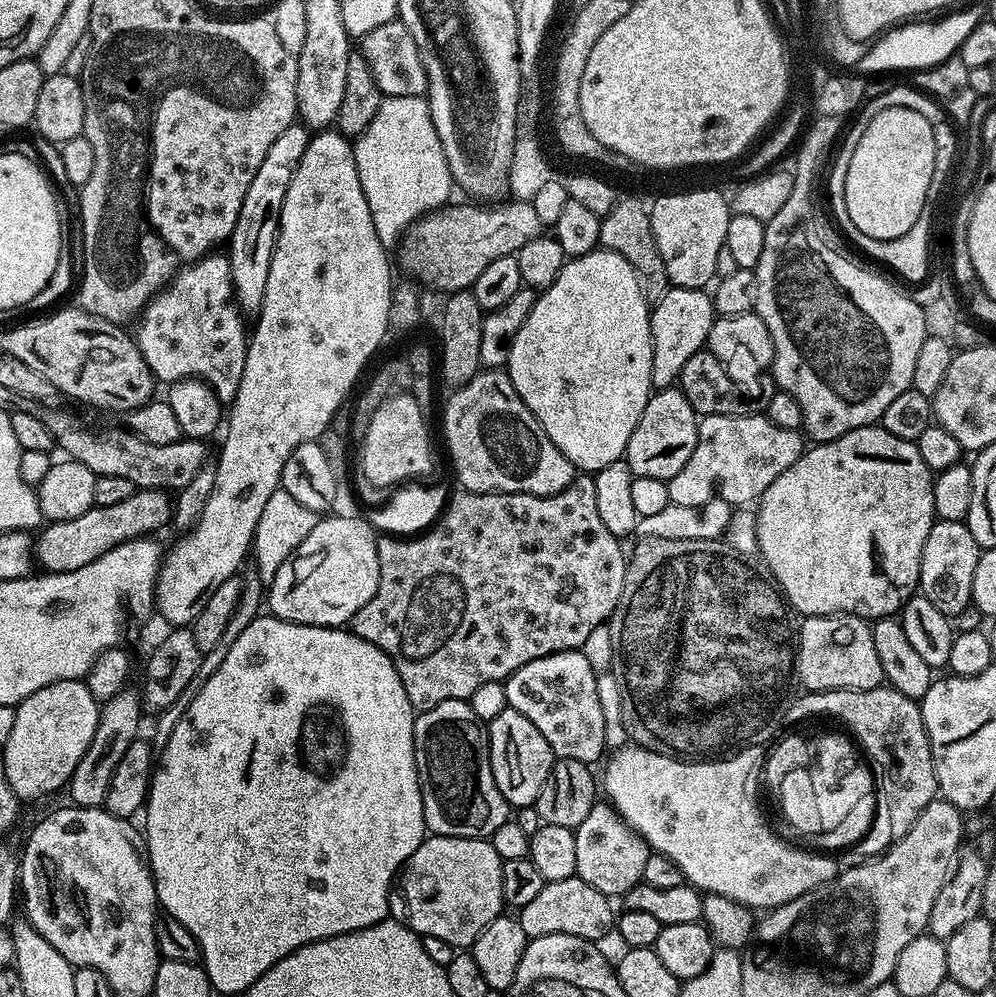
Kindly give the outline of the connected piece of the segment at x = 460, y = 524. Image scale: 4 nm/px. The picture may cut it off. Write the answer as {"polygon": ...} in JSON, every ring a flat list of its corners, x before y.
{"polygon":[[588,474,577,475,570,486,566,486,566,490,562,490,553,496,535,496,534,494,526,494,525,492,465,492,456,490,447,497,447,503,443,507,443,511,437,517,436,521,430,528,413,535,411,538,401,538,399,535,380,534,376,538,376,549,378,550,378,590,374,590,374,598,370,598,370,602,366,602,366,606,362,606,362,610,358,610,358,614,354,614,350,621,350,630,358,638,366,638,366,642,370,642,374,646,378,646,378,650,382,650,386,656,394,662,394,666,398,670,398,674,402,678,402,686,406,690,406,698,410,698,413,709,417,713,430,710,439,703,446,702,447,699,456,699,469,701,475,690,482,686,483,683,494,683,496,681,504,682,509,676,514,674,520,667,525,666,528,662,542,658,546,655,552,655,555,652,570,651,572,649,583,649,588,644,590,634,600,624,607,624,612,619,612,611,618,606,618,598,622,598,622,586,624,585,624,570,626,567,626,552,620,549,621,541,614,534,610,534,610,530,606,530,606,526,602,522,602,517,598,514,598,498,594,494,594,482,592,476]]}

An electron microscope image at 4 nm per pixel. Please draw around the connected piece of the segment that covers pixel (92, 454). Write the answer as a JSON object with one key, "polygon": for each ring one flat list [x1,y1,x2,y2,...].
{"polygon":[[52,412,43,417,46,426,52,431,59,451,67,459,82,462,86,470,97,477,113,475,129,479,136,490,142,488,158,488,161,490,179,490,190,486,190,482,202,470,209,459,208,444,202,440,181,438,166,446,158,446,141,439,130,430,124,432,108,432,99,436,88,428,83,428,68,412]]}

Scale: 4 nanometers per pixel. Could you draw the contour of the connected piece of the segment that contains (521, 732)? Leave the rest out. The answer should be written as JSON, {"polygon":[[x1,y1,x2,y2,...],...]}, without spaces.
{"polygon":[[505,707,488,724,491,764,496,764,493,778,500,793,513,809,533,807,548,779,556,757,540,730,514,708]]}

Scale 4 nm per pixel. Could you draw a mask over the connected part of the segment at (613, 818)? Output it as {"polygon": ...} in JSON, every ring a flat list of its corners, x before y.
{"polygon":[[596,802,574,831,577,859,575,875,580,876,582,882,590,882,594,890,609,898,624,898,643,881,643,871,650,855,648,843,616,813,611,804]]}

